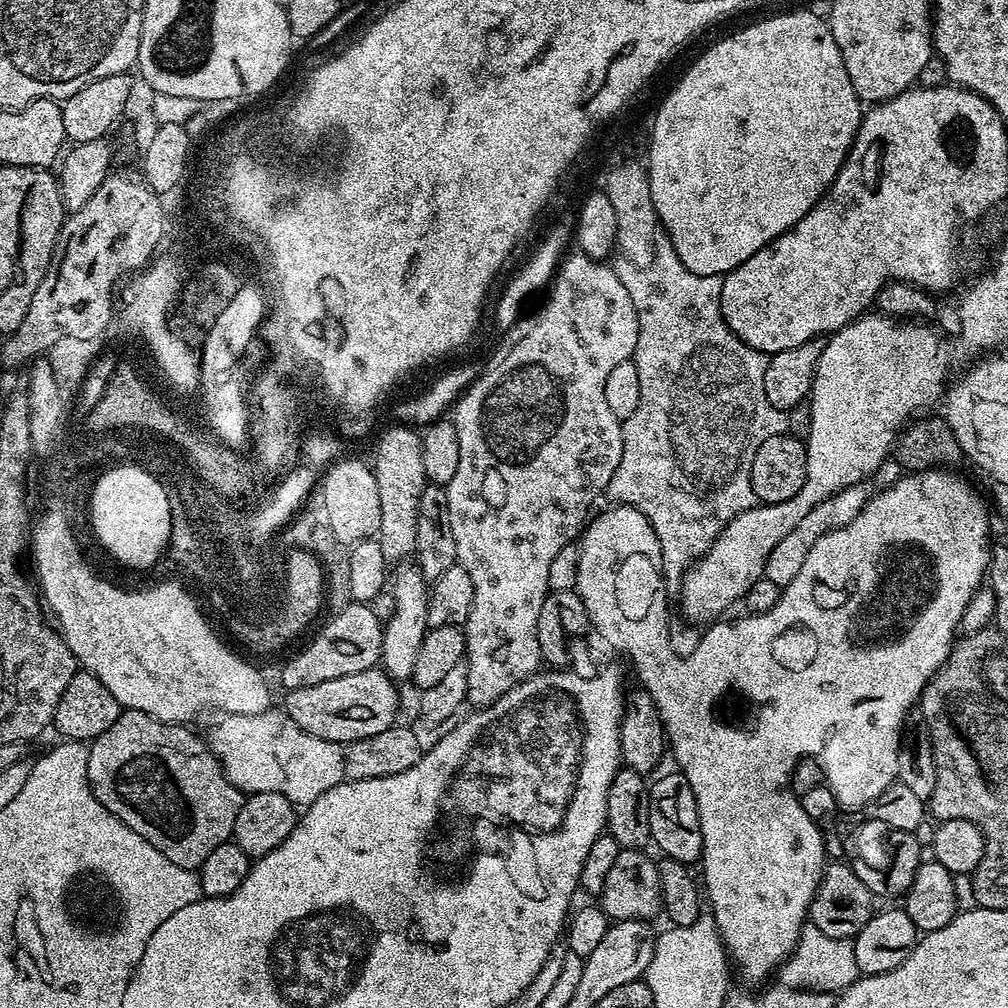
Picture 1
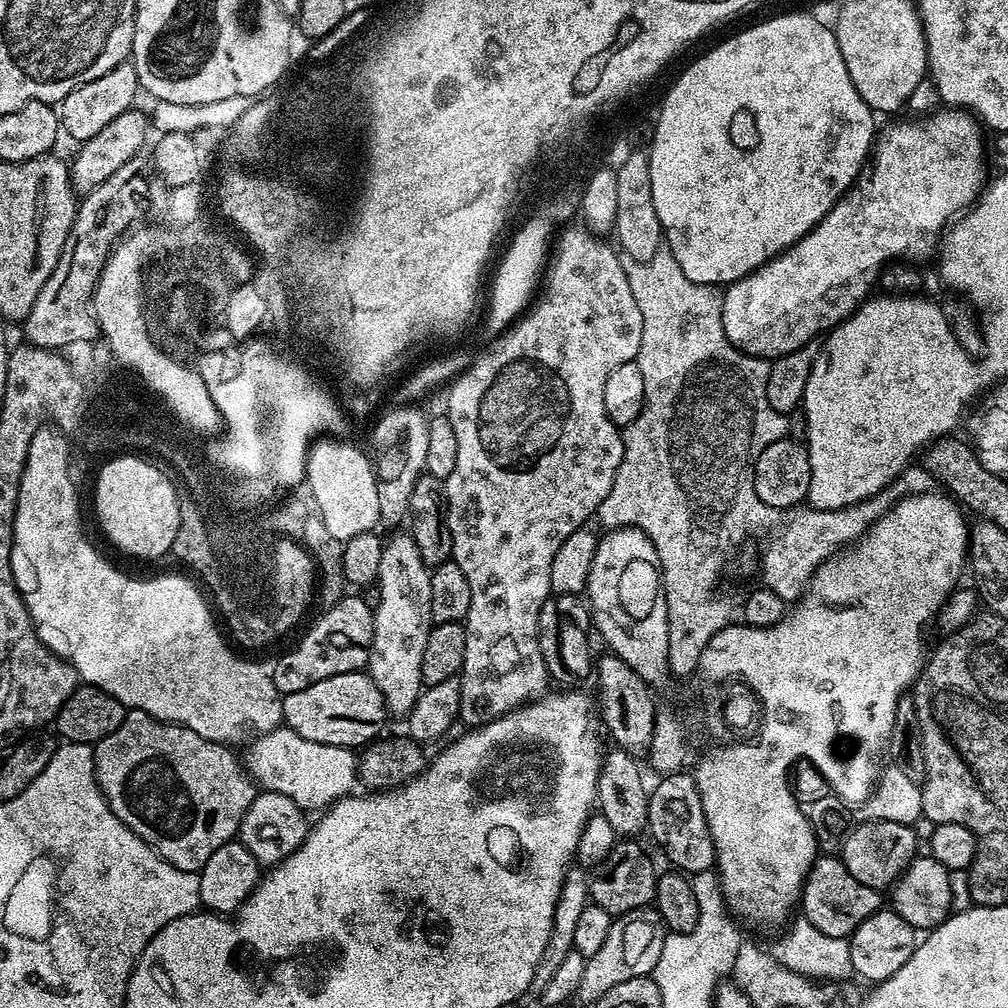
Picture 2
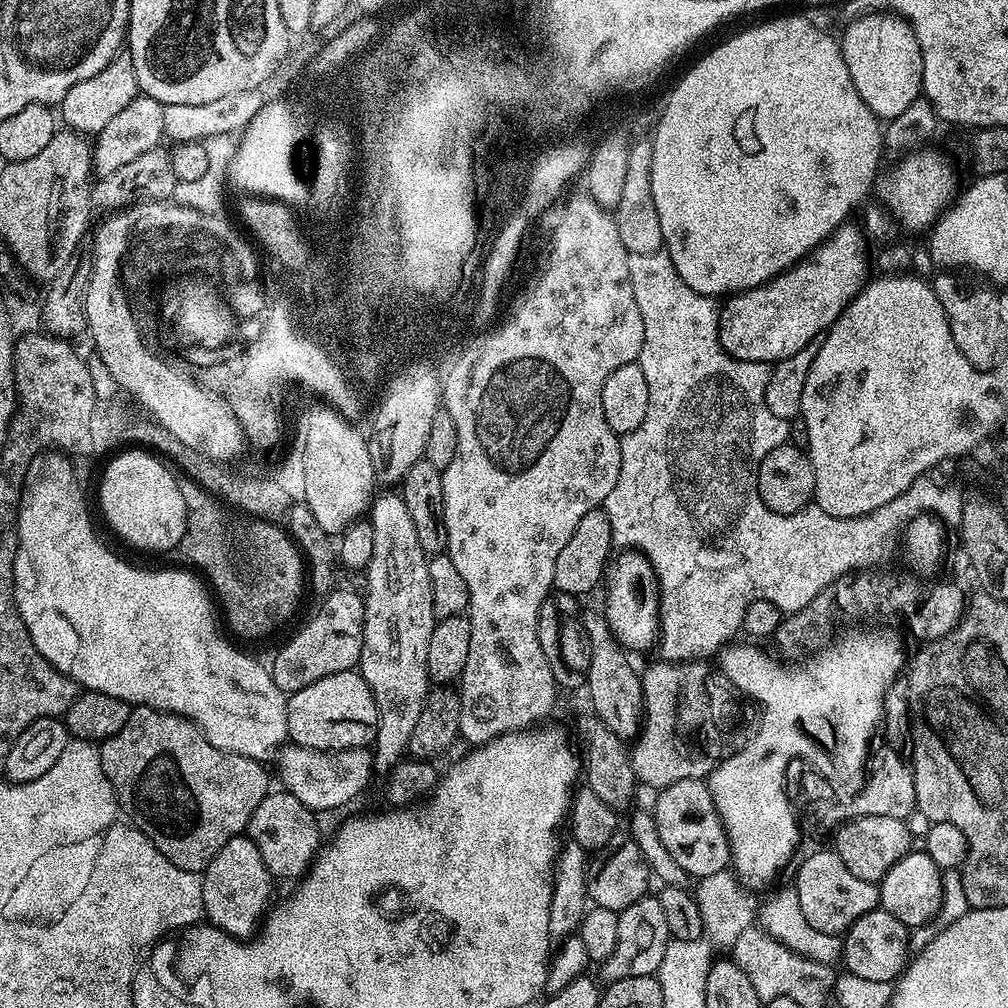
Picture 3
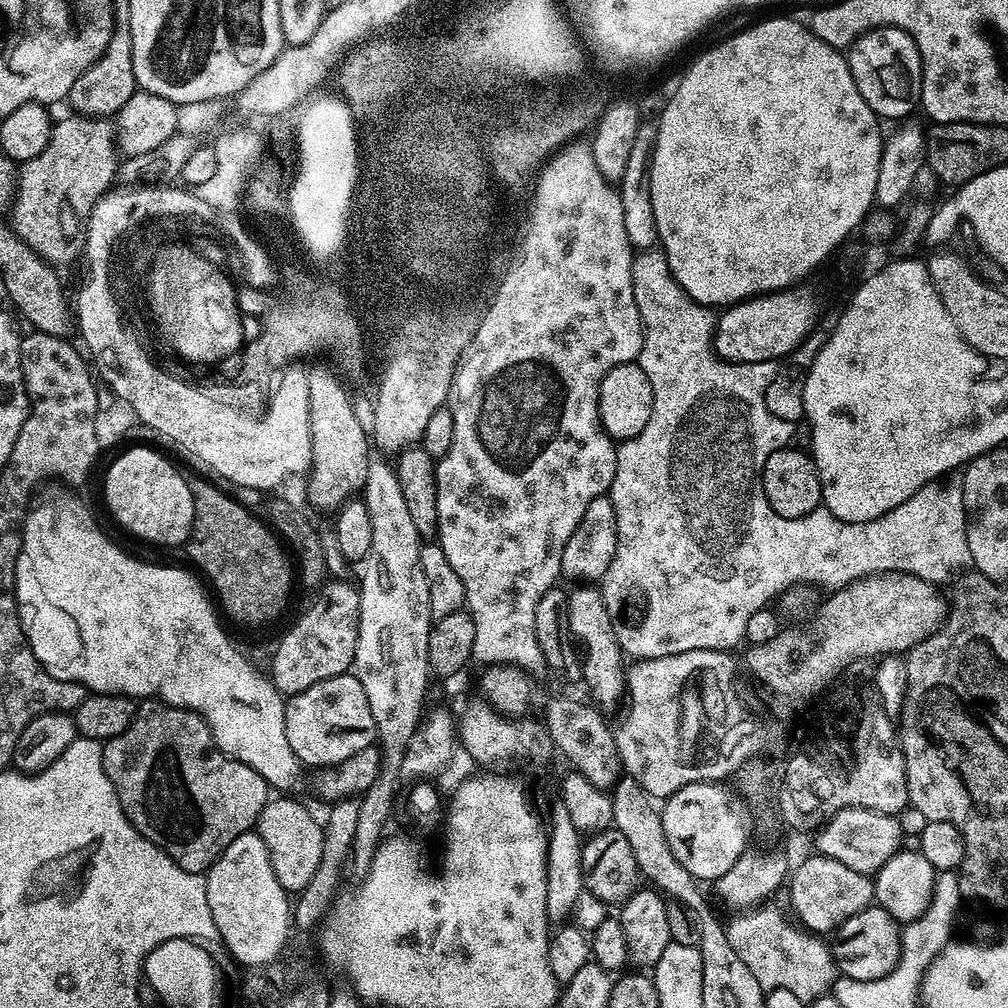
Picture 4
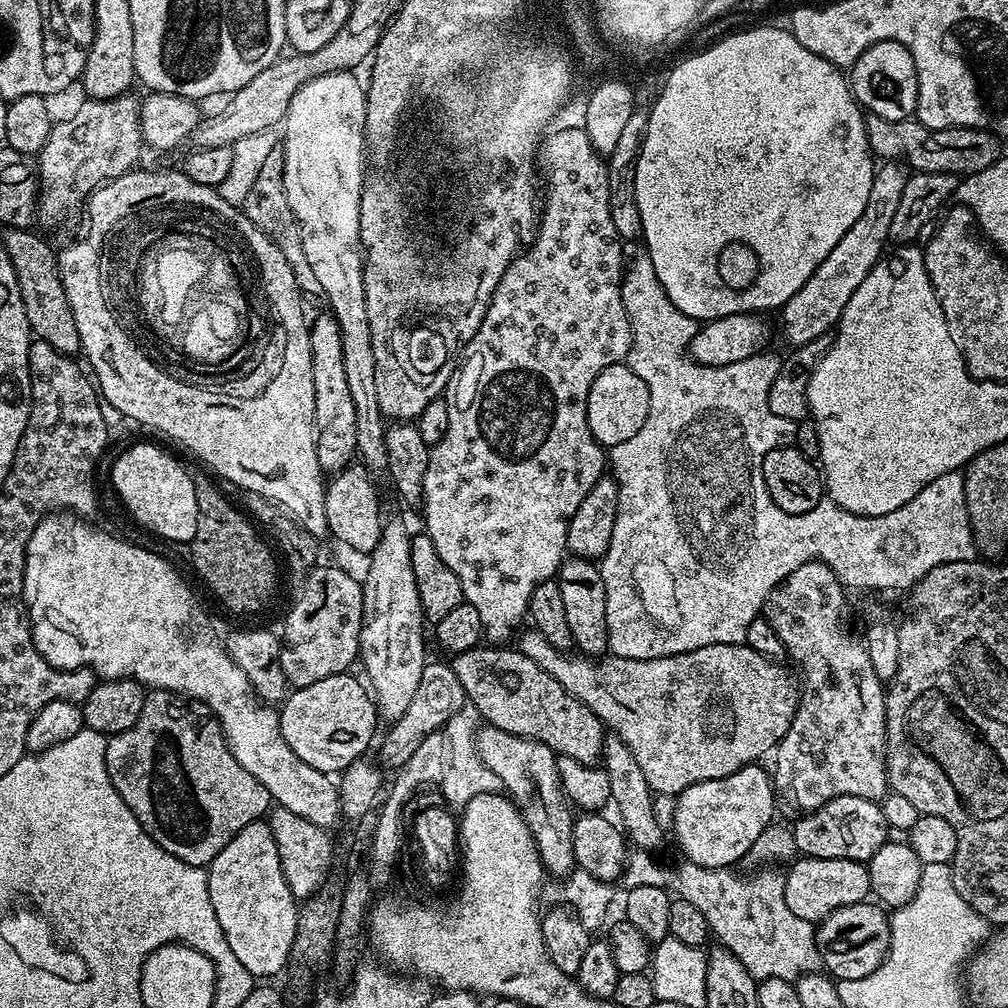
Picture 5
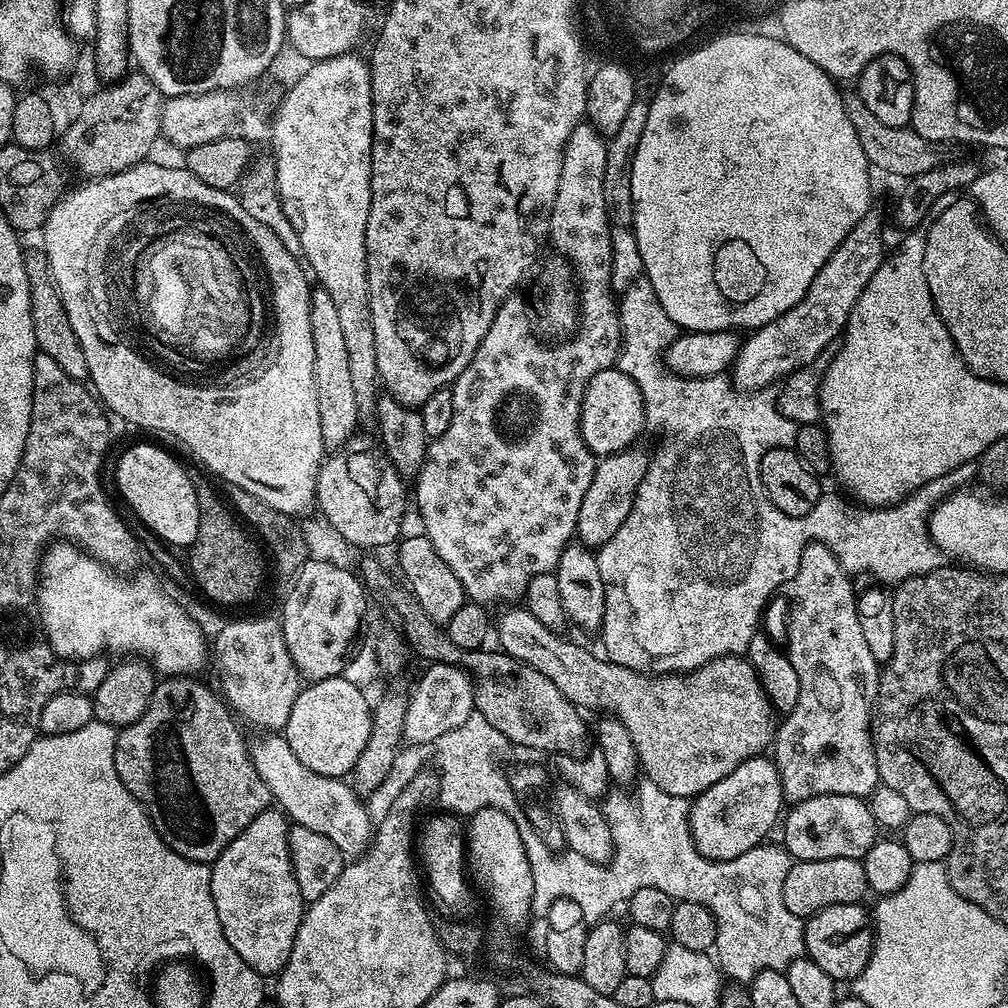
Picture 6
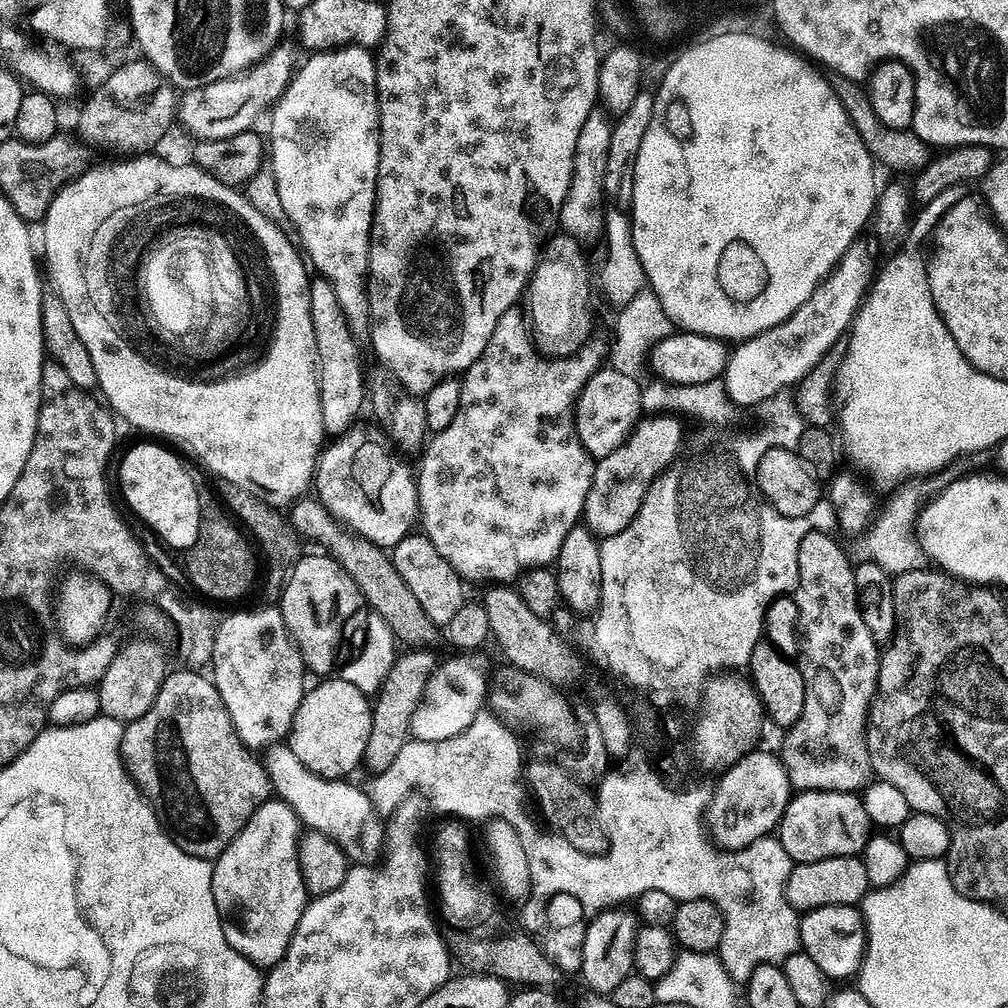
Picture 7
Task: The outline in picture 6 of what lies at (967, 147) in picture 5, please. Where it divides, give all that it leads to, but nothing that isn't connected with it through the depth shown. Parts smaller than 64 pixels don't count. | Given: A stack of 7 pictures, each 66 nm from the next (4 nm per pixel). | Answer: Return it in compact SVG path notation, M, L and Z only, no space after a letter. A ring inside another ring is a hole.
M845 91L843 98L844 109L850 118L850 126L854 126L854 134L858 134L858 142L873 169L881 168L892 176L911 178L918 174L926 174L926 170L949 159L950 152L948 152L947 143L922 138L922 134L918 134L910 126L907 128L886 126L886 122L874 118L874 113L866 110L866 102L862 102L859 91Z

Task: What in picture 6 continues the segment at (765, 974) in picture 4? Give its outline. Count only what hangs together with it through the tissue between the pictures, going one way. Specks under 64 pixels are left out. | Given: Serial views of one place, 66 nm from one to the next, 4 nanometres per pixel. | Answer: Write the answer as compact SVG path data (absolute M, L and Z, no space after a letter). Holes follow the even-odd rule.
M642 782L635 785L636 800L628 793L628 790L612 790L603 797L602 811L608 820L608 824L640 824L640 860L644 860L644 880L648 880L648 884L656 884L655 889L664 890L670 898L679 902L698 902L705 904L714 914L716 925L718 926L718 934L716 935L715 955L718 957L719 967L722 969L725 977L733 976L736 982L751 982L755 976L762 970L786 970L790 966L790 962L794 962L800 956L805 955L804 951L804 920L799 916L790 914L790 910L786 910L786 902L782 902L782 882L786 882L786 874L790 870L790 866L794 863L791 856L784 851L783 847L772 845L772 842L765 842L758 848L746 850L746 854L742 854L733 860L711 860L700 855L700 851L696 848L696 843L692 837L692 827L688 821L690 804L683 796L671 796L666 794L658 786L654 786L651 782Z

